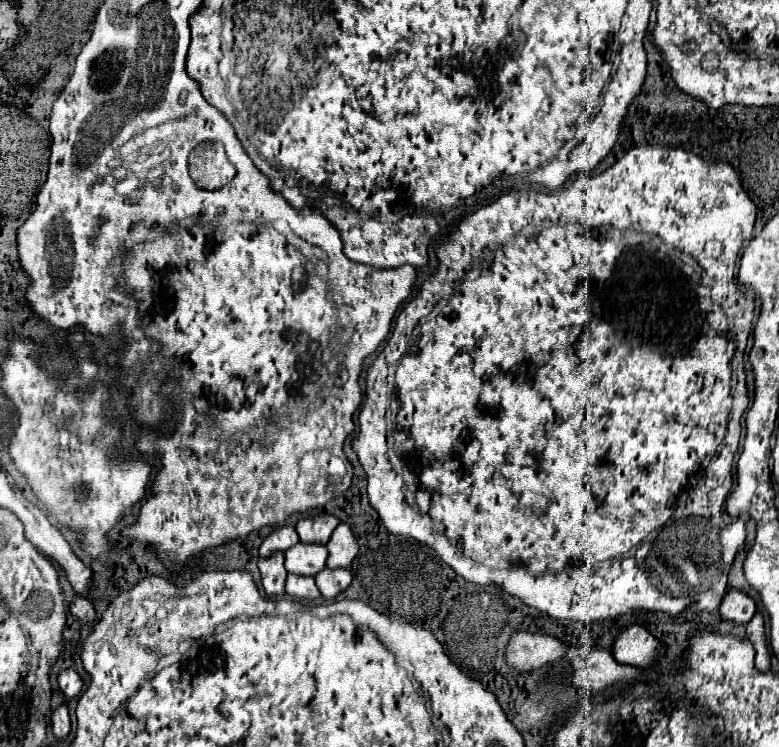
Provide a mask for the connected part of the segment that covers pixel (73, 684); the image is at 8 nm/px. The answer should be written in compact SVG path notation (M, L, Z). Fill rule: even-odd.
M73 668L59 672L57 682L59 682L61 692L63 692L67 698L73 698L73 696L79 696L79 694L81 694L83 680L81 680L81 676L79 676L79 674L77 674Z

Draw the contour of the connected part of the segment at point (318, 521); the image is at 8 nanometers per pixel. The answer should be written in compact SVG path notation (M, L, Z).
M317 514L313 518L301 518L297 526L297 534L305 544L327 544L331 532L337 528L339 518L331 514Z

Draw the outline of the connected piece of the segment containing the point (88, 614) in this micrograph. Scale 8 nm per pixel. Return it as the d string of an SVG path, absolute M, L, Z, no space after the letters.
M75 596L73 602L69 604L69 612L75 614L77 618L81 618L83 622L91 622L95 618L95 610L91 606L91 602L83 596Z

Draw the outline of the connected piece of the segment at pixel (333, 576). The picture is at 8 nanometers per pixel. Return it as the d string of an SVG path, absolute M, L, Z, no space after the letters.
M325 568L321 570L317 576L315 576L315 584L317 588L321 590L323 598L331 600L335 598L339 592L343 592L349 584L351 584L353 576L351 576L351 570L331 570L331 568Z

